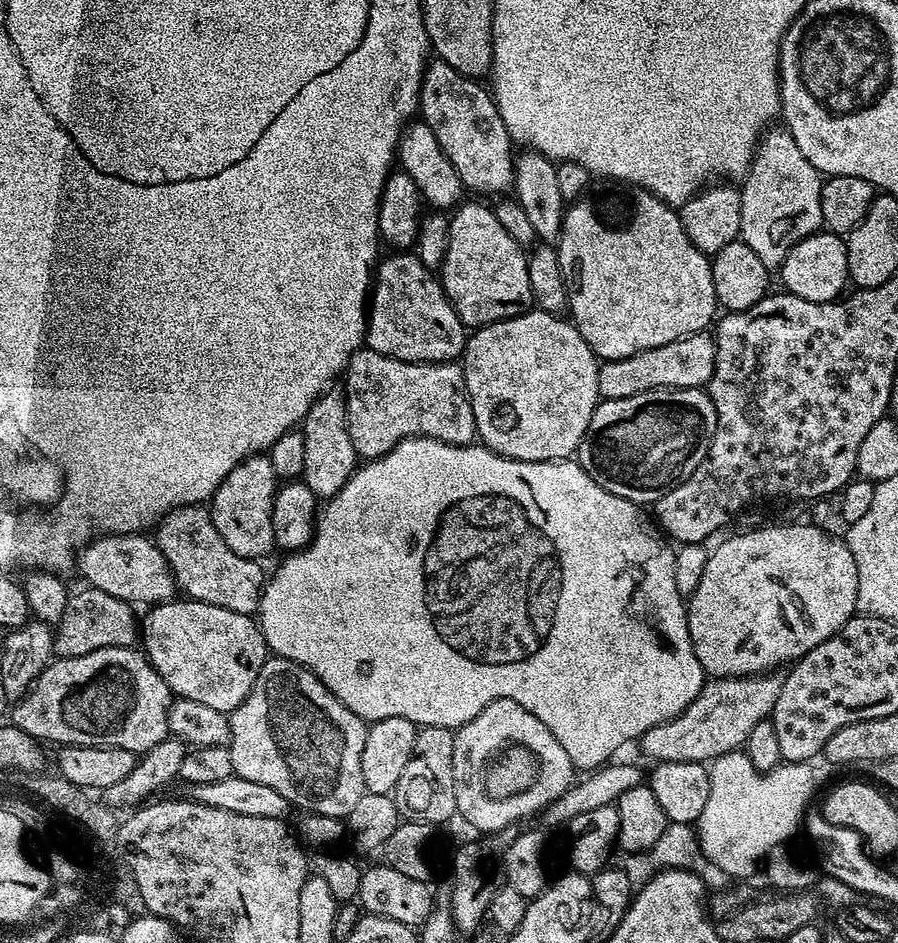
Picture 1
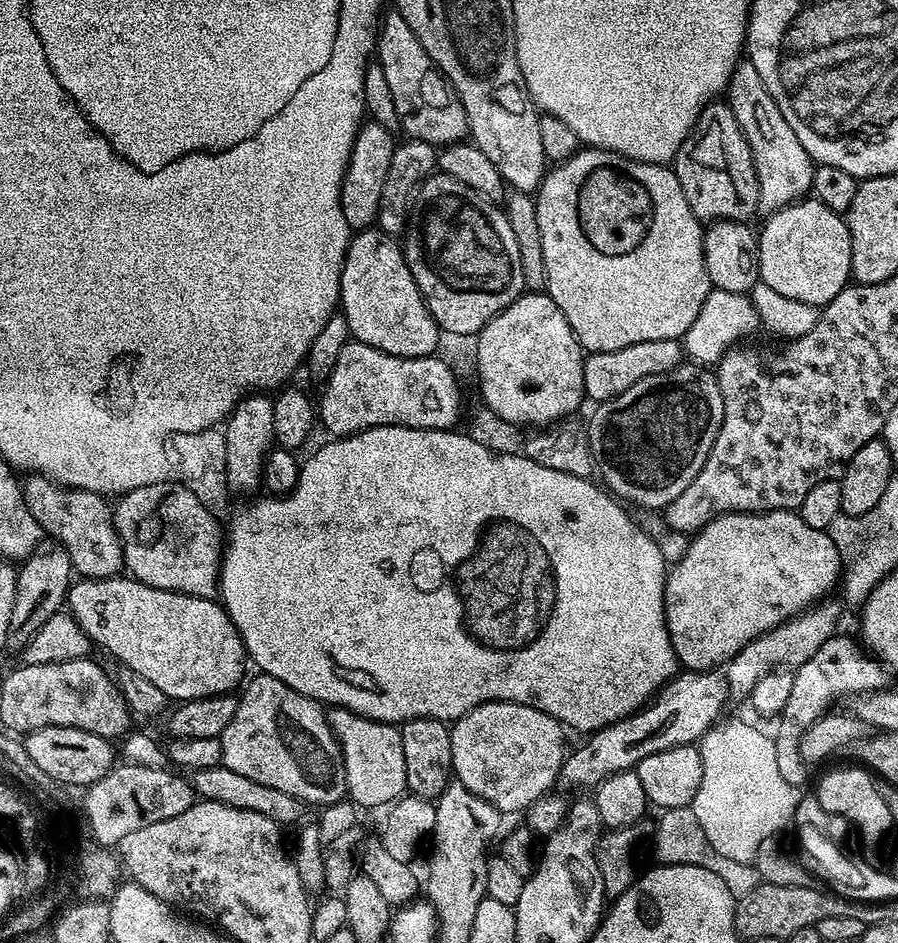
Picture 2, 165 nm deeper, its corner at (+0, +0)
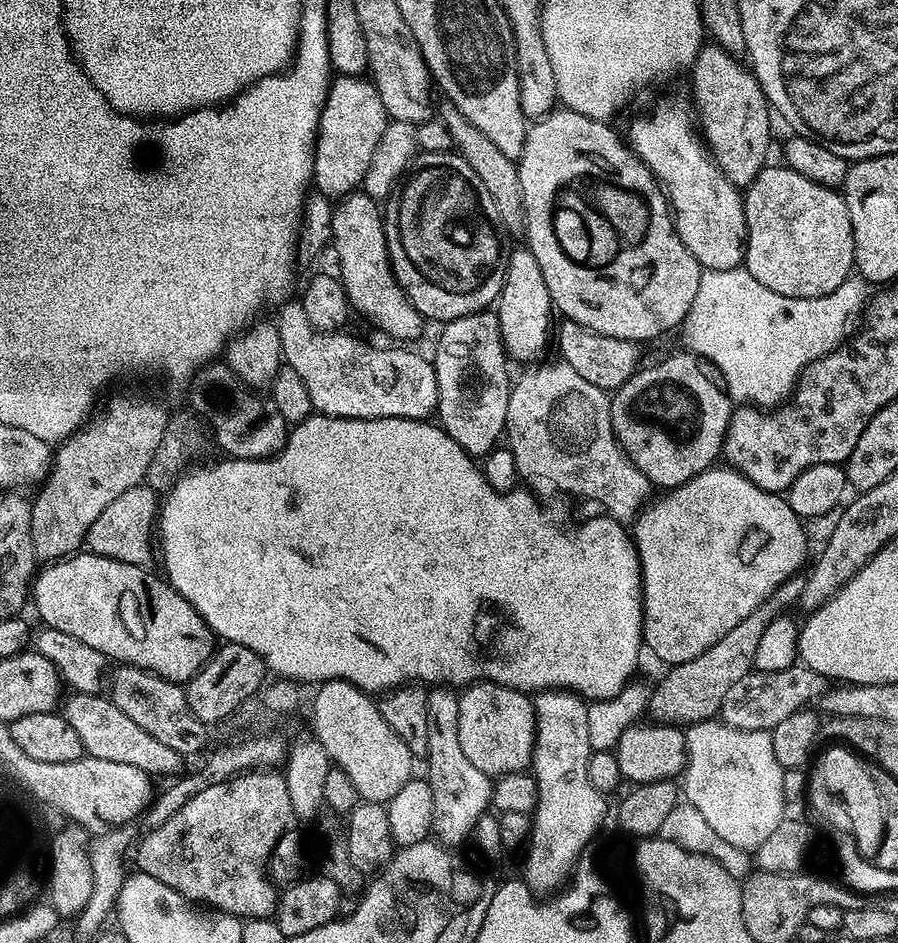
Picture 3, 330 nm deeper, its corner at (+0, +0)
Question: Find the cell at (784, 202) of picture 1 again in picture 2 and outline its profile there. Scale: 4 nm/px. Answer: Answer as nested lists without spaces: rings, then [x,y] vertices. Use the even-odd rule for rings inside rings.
[[[746,58],[741,59],[732,71],[726,90],[728,105],[751,148],[759,186],[757,209],[761,213],[764,211],[764,214],[771,214],[803,199],[811,191],[815,163],[795,137],[794,130],[786,122],[774,98],[766,90],[766,84],[759,77],[754,64]]]

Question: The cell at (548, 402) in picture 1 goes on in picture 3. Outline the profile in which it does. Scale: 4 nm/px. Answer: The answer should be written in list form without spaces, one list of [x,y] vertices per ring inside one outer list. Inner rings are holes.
[[[520,246],[513,252],[511,249],[504,269],[504,285],[500,291],[500,299],[494,305],[494,311],[500,323],[500,337],[505,353],[513,361],[539,361],[543,357],[540,355],[548,348],[548,340],[550,344],[554,309],[550,290],[546,290],[546,278],[542,278],[542,270],[538,270],[538,258],[534,258],[528,247]]]

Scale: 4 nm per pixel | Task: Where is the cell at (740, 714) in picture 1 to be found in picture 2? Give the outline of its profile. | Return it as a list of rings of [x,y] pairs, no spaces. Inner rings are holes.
[[[825,599],[823,602],[817,602],[804,612],[780,624],[774,630],[754,638],[726,665],[726,677],[728,681],[728,694],[733,701],[742,701],[748,698],[754,690],[754,686],[765,678],[768,672],[775,672],[780,669],[797,670],[808,659],[817,653],[818,648],[822,646],[827,639],[837,635],[840,624],[840,608],[842,604],[839,599]]]

